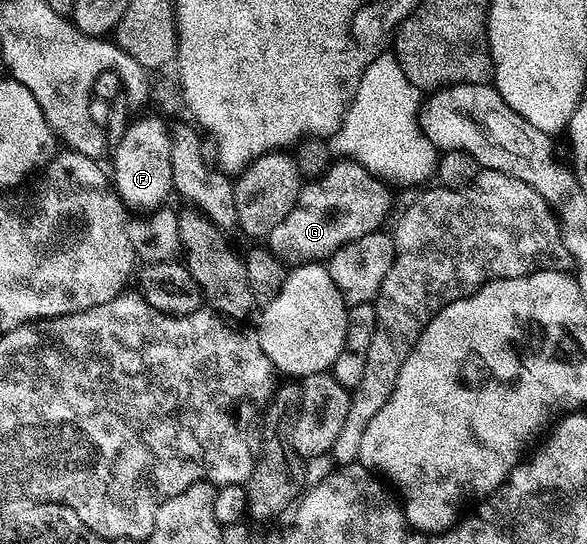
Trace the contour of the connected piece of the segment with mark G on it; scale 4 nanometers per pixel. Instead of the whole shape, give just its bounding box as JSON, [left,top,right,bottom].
[267,160,393,267]

